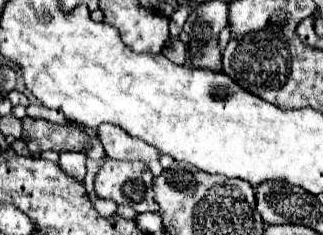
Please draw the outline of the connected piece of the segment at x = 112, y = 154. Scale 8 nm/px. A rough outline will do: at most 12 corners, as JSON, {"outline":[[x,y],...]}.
{"outline":[[101,124],[97,136],[113,160],[141,160],[163,172],[159,150],[123,128]]}

